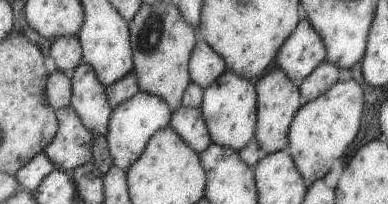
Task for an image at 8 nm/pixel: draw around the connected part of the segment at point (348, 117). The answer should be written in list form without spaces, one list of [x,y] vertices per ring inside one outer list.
[[[337,81],[324,93],[296,110],[288,126],[287,147],[298,173],[307,183],[324,178],[339,162],[342,152],[354,139],[362,115],[362,89],[356,81]]]

